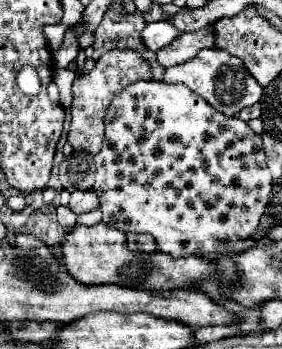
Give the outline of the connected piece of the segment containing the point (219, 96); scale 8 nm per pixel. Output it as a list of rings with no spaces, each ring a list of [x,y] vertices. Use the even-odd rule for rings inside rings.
[[[201,50],[201,54],[197,54],[197,58],[191,58],[189,62],[167,68],[163,74],[163,82],[185,84],[195,94],[199,94],[205,102],[209,102],[209,106],[213,106],[215,110],[219,110],[221,114],[227,114],[227,116],[235,116],[239,110],[253,106],[255,102],[259,102],[259,98],[263,94],[263,88],[247,72],[243,62],[225,50]]]

